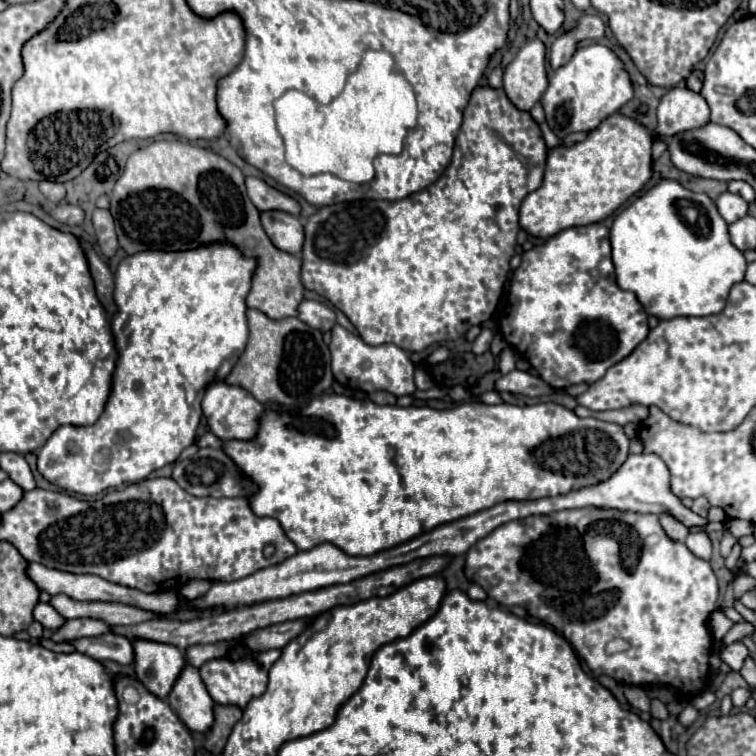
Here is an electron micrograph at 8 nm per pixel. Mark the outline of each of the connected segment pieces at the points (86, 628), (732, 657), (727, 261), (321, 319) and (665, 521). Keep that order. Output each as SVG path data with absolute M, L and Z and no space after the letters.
M81 618L81 620L65 620L59 630L53 632L53 642L67 642L77 638L89 638L89 636L101 636L107 634L109 626L105 622L93 620L93 618Z
M733 642L733 644L725 646L719 656L721 656L721 660L723 660L725 664L729 664L733 670L739 670L739 668L743 666L745 658L749 656L749 650L745 648L743 642Z
M667 178L643 192L615 216L611 226L611 260L617 284L635 292L645 312L657 316L659 320L719 314L725 308L731 286L743 282L747 268L743 252L735 250L729 240L727 224L719 216L715 202L707 194L691 192L677 180Z
M303 300L299 304L299 318L321 332L327 332L335 326L335 312L317 300Z
M659 514L659 522L663 526L663 530L667 532L667 536L671 540L677 540L677 542L685 542L687 534L689 534L689 528L683 526L683 522L679 522L677 518L673 518L671 514Z

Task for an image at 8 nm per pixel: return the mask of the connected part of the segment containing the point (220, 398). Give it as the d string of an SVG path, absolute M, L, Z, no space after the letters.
M213 382L207 386L203 396L203 414L213 430L213 434L221 440L251 440L257 434L257 418L263 410L263 404L257 402L247 390L241 386L231 386L227 382Z

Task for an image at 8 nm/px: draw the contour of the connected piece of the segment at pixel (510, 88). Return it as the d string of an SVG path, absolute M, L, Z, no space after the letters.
M531 38L505 68L503 90L517 108L531 110L531 106L541 100L545 88L545 44L539 38Z

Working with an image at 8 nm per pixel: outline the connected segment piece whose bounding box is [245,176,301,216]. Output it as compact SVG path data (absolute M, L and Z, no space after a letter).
M253 176L245 178L245 186L247 186L247 194L249 194L251 202L261 212L263 210L283 210L283 212L289 212L295 216L301 212L299 204L291 196L271 188L261 178L253 178Z

